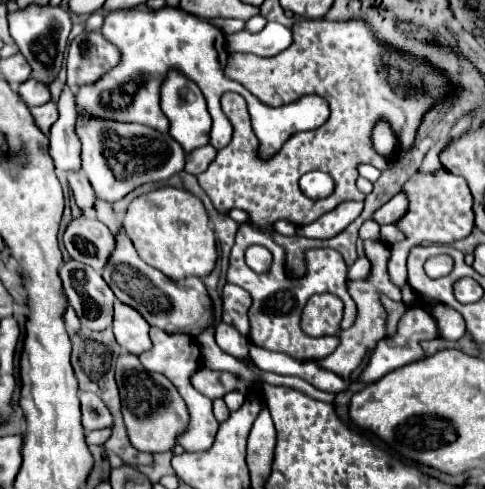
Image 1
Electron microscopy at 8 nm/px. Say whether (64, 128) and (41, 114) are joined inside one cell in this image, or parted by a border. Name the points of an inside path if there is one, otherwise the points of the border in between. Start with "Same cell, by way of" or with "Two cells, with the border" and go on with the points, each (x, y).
Two cells, with the border (48, 136), (52, 124), (56, 122), (59, 116), (57, 104)

